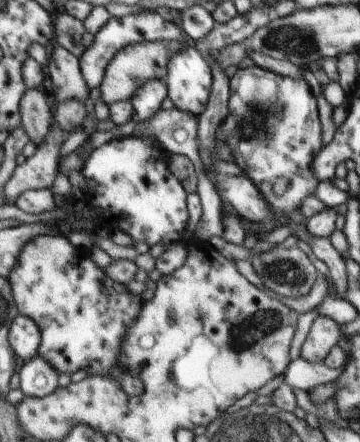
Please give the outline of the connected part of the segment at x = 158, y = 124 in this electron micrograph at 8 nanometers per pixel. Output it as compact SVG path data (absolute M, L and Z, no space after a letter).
M172 108L171 110L160 110L156 112L149 120L145 122L136 122L133 119L122 124L121 126L114 126L110 131L94 131L92 132L83 144L86 144L92 151L100 144L106 143L112 138L119 138L120 136L152 136L157 139L160 146L164 146L172 153L179 153L187 157L194 168L201 166L201 159L199 158L199 151L197 149L197 119L192 114L188 115L186 112L179 109Z

